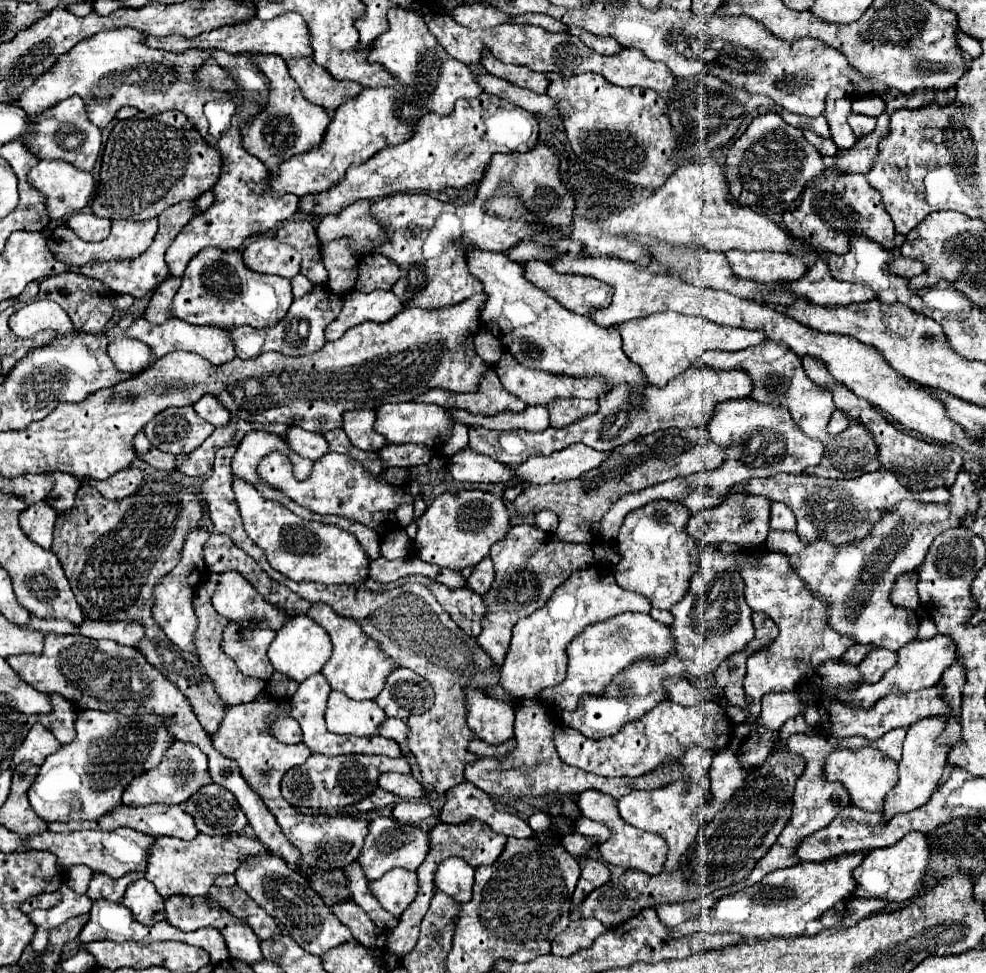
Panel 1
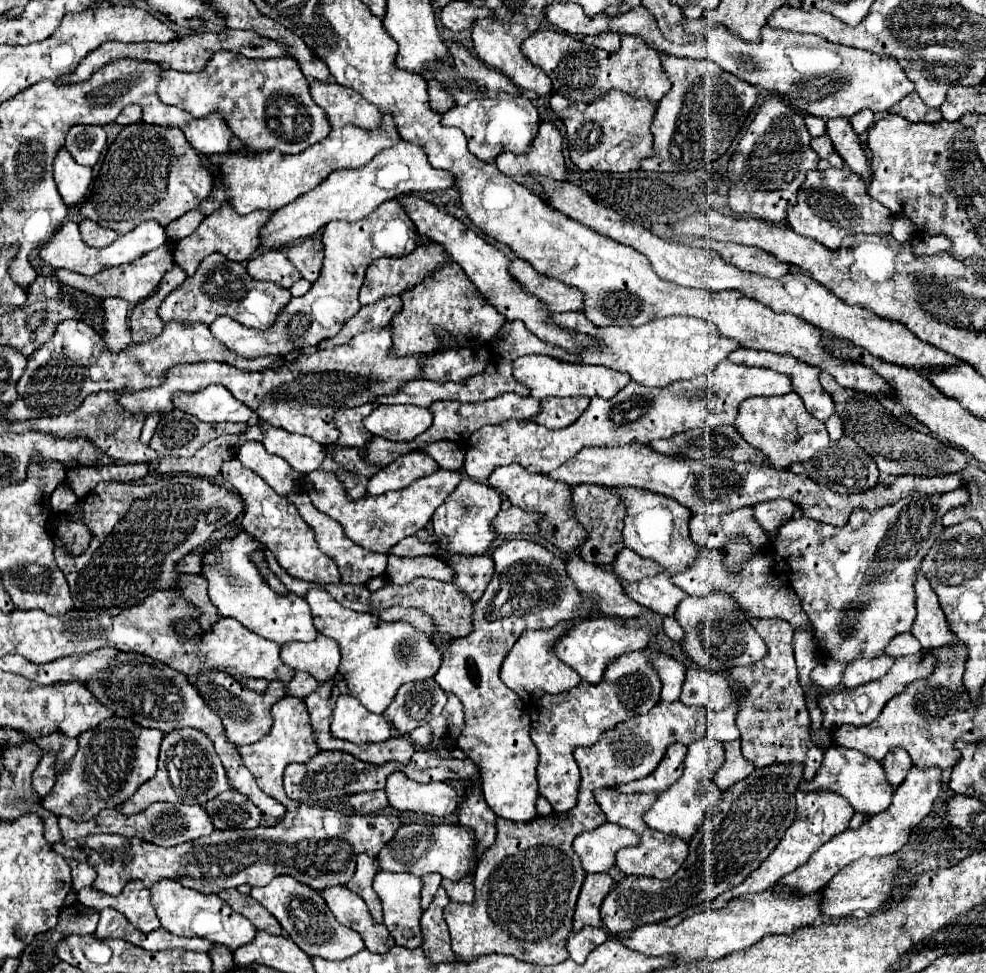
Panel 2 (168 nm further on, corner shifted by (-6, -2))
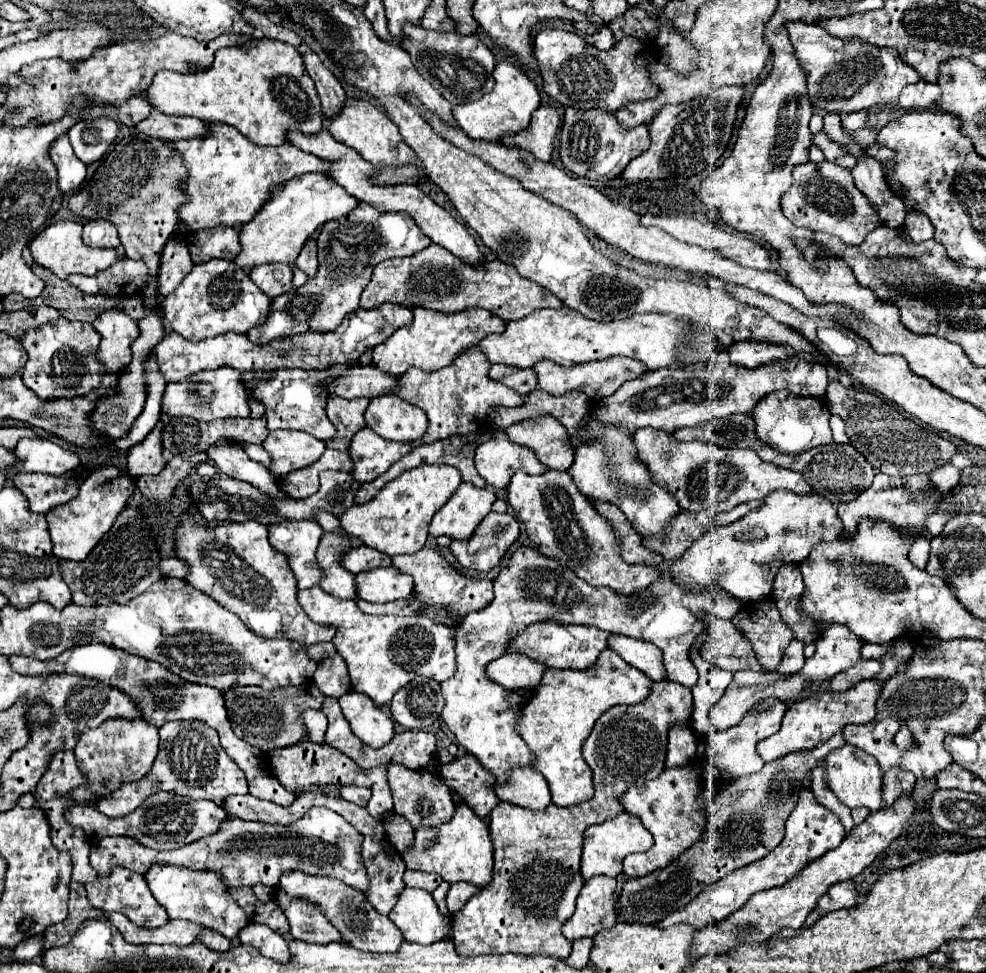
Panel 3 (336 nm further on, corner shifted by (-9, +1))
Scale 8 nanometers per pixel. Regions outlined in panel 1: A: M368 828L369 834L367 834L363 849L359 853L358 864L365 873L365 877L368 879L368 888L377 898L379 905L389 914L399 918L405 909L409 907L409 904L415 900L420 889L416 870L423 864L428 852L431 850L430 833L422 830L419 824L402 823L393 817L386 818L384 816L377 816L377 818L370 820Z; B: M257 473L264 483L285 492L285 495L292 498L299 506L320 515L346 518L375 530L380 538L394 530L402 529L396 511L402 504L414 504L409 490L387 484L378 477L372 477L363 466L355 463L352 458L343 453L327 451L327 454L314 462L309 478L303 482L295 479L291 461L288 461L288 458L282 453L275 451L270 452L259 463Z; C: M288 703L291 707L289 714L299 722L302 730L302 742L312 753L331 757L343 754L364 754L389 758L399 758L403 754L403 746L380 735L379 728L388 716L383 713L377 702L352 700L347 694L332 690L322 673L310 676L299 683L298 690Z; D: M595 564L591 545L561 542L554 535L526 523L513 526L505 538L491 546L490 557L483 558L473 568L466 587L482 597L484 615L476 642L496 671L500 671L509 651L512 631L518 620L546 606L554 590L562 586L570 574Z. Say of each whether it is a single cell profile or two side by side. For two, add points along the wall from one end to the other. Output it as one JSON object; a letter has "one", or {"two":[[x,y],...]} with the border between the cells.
{"A":{"two":[[415,872],[395,866],[379,877],[368,881]]},"B":"one","C":{"two":[[332,691],[327,696],[323,715],[328,729],[333,733],[339,734],[379,735]]},"D":{"two":[[490,557],[493,564],[494,578],[482,597]]}}

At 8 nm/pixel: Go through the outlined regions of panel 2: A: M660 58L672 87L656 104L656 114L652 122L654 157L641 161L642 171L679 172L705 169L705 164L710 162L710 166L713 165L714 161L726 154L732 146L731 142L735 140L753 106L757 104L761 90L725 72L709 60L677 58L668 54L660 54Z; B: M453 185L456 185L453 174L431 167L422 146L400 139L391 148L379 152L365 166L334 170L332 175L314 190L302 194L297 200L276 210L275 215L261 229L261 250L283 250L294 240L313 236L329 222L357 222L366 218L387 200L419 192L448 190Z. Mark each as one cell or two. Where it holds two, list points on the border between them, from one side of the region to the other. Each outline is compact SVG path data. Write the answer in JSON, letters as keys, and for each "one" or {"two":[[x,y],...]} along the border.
{"A":"one","B":"one"}

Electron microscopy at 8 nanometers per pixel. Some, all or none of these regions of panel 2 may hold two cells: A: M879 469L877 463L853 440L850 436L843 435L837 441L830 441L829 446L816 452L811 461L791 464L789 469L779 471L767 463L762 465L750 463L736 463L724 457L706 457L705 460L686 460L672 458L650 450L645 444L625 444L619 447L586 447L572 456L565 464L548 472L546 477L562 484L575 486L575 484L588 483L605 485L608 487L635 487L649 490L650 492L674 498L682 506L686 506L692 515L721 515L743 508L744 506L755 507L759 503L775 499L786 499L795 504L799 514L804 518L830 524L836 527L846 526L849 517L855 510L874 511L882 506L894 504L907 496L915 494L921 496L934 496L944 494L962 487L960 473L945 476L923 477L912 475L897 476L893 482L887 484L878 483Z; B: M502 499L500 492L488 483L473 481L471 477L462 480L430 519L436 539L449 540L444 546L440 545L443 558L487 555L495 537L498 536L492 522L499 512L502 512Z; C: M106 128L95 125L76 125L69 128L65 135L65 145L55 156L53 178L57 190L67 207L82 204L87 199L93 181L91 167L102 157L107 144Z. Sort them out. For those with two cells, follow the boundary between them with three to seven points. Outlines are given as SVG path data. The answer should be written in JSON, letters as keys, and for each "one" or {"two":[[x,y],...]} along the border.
{"A":{"two":[[788,469],[794,473],[804,473],[815,482],[842,494],[863,491],[878,483]]},"B":"one","C":{"two":[[64,146],[66,151],[78,163],[90,167]]}}

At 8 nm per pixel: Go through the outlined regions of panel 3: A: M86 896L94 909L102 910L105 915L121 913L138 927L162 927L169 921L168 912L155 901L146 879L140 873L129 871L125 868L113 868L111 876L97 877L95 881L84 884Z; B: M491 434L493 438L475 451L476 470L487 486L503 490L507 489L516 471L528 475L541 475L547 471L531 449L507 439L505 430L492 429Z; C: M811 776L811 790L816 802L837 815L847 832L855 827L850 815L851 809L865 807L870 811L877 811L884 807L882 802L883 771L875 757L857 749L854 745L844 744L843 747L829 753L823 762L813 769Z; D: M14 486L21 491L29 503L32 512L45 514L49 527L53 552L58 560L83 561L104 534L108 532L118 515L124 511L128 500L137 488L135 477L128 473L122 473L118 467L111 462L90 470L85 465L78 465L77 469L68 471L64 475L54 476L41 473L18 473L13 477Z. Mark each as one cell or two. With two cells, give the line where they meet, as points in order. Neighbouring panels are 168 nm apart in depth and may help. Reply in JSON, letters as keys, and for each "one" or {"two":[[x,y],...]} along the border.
{"A":"one","B":"one","C":{"two":[[823,762],[824,780],[827,787],[850,810]]},"D":{"two":[[91,470],[81,483],[74,498],[61,504],[56,504],[44,513]]}}

